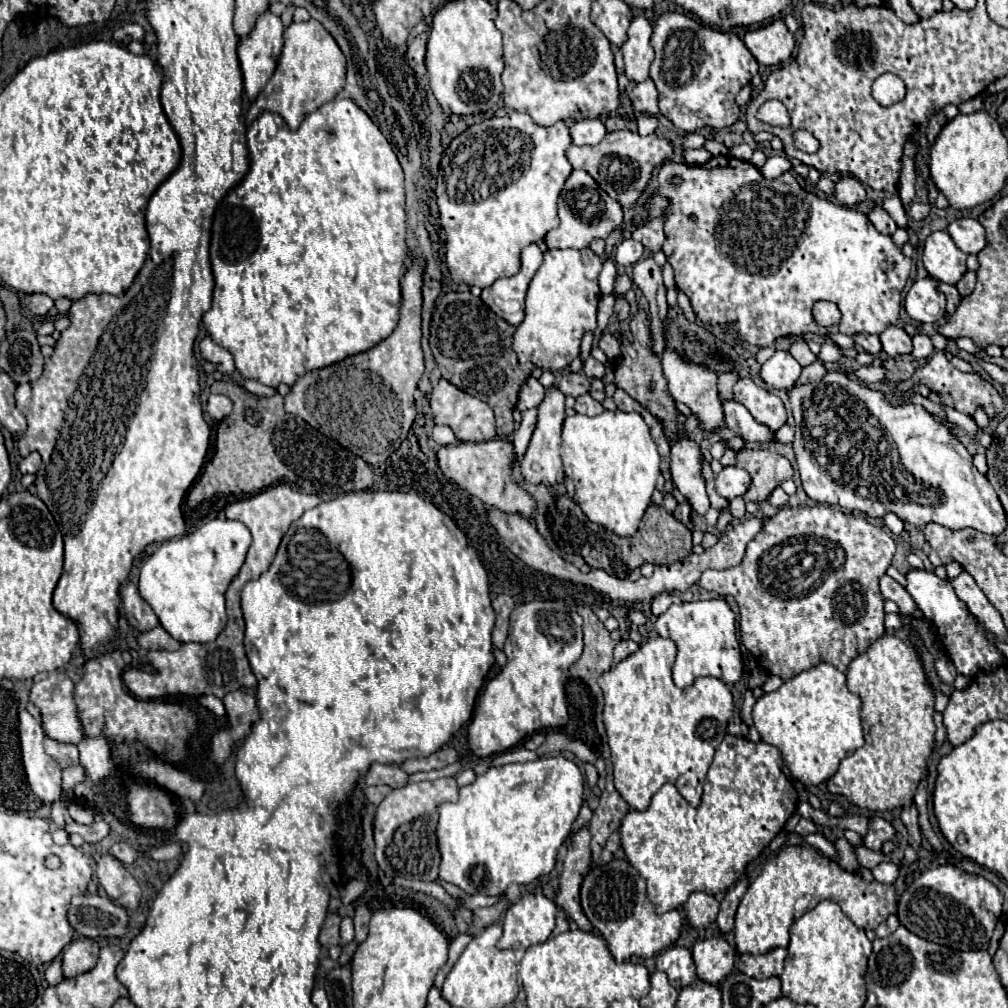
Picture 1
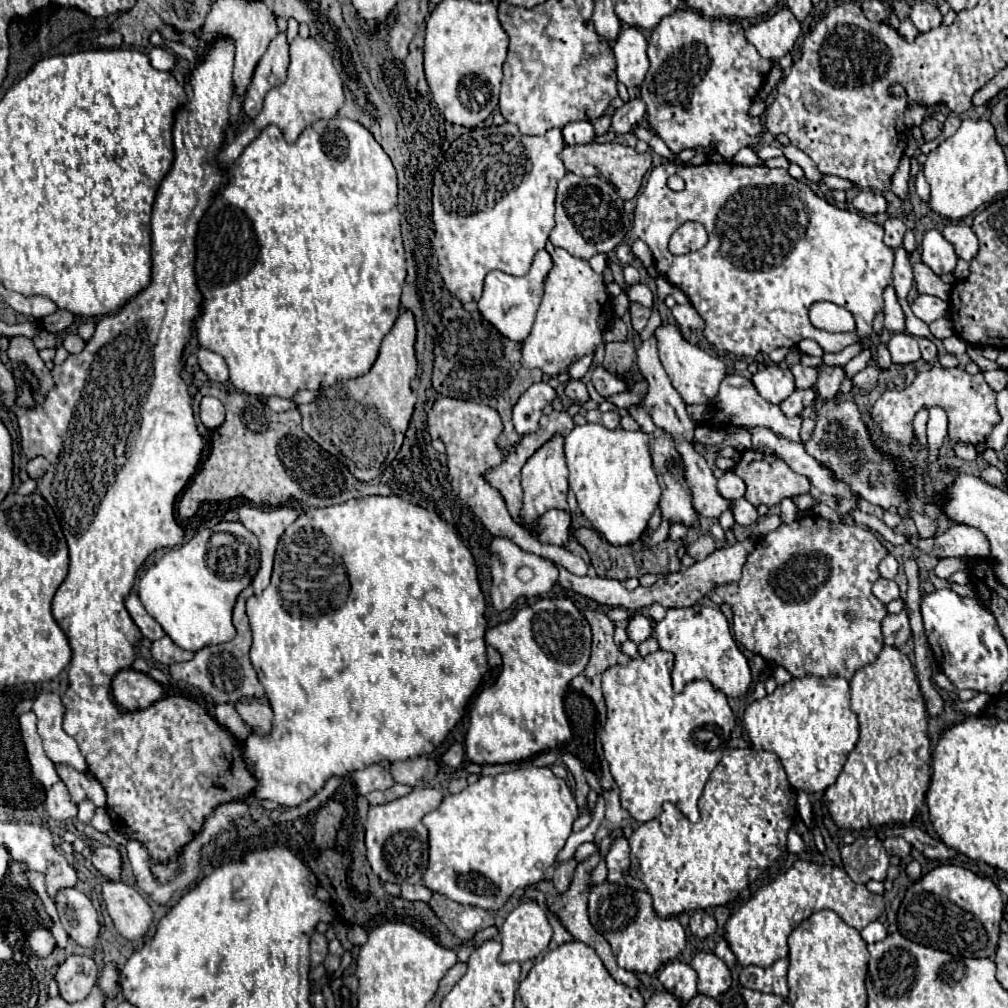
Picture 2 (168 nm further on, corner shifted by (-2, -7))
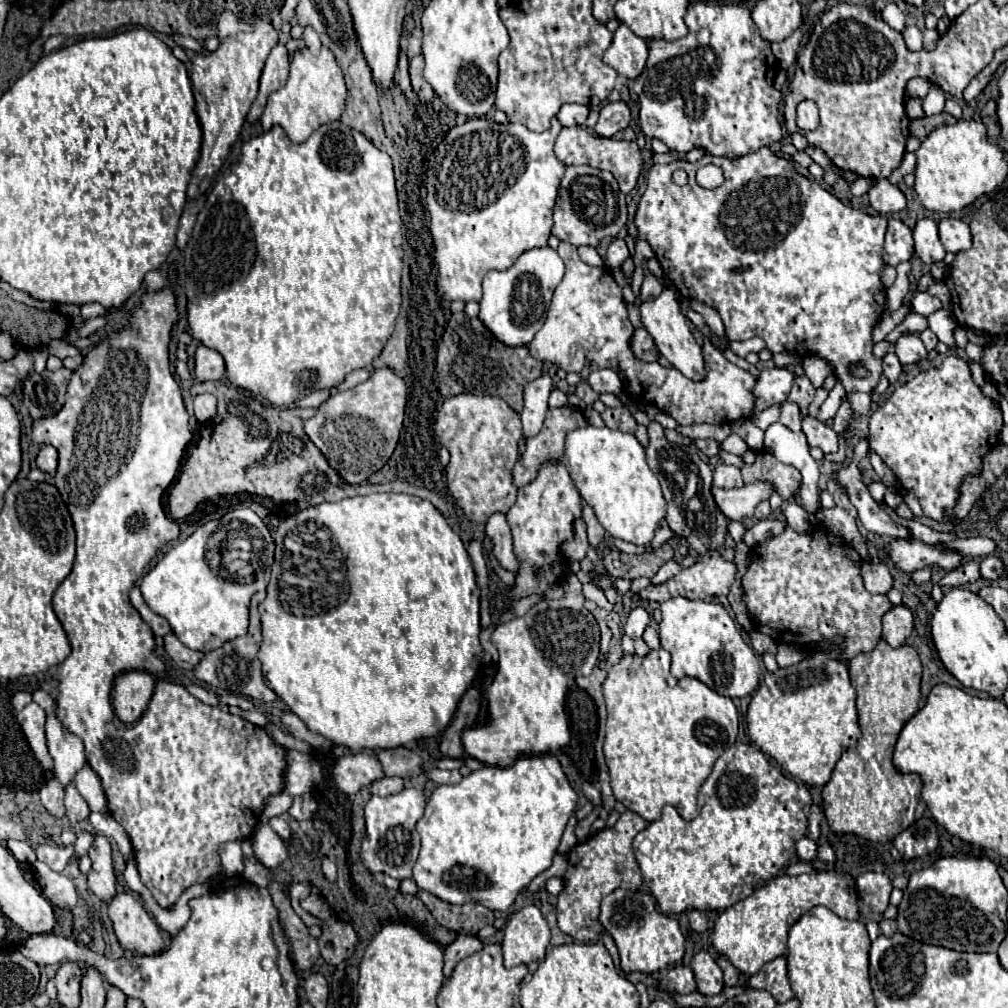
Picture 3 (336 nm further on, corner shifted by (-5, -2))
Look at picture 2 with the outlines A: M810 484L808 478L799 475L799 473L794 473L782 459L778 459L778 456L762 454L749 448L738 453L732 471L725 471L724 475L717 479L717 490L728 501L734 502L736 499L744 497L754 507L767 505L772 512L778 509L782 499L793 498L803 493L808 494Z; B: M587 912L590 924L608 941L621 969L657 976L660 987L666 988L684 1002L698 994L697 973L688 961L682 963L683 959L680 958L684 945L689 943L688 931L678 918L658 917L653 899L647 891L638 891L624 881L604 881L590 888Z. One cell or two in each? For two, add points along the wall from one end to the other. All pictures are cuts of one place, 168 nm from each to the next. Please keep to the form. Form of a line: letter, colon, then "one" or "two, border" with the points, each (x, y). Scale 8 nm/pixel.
A: two, border (733, 470), (745, 485), (744, 496)
B: two, border (679, 958), (676, 957), (668, 960), (655, 975)

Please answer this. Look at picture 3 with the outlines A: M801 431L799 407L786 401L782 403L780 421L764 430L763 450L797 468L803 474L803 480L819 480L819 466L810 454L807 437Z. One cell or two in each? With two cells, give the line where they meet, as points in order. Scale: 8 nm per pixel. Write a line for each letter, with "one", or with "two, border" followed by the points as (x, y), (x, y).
A: two, border (779, 423), (790, 428), (800, 433)

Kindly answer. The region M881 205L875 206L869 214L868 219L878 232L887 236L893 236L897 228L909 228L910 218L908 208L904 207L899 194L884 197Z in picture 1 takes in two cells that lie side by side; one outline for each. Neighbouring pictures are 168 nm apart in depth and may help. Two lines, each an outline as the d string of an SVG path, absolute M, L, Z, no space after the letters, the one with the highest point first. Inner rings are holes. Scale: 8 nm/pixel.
M899 194L895 196L884 197L884 202L881 202L881 206L888 212L889 216L894 219L894 222L900 227L907 229L910 225L910 218L908 215L908 208L904 207L902 199Z
M881 205L875 206L867 216L881 234L891 237L896 232L896 229L899 228L894 219L889 216L888 212Z

